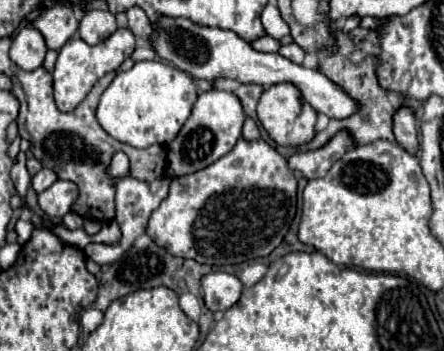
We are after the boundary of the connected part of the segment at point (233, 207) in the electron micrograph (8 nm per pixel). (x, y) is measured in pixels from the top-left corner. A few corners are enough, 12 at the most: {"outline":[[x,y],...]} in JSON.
{"outline":[[239,139],[175,177],[147,235],[171,255],[269,255],[297,211],[297,173]]}

